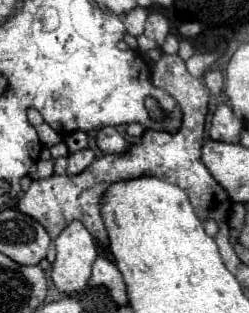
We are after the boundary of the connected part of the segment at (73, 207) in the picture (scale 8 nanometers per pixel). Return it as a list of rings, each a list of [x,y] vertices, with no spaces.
[[[162,54],[162,58],[152,66],[152,82],[154,86],[166,90],[170,96],[176,98],[184,112],[184,122],[180,132],[168,134],[168,132],[154,132],[146,130],[144,136],[132,144],[128,150],[114,154],[114,156],[100,156],[96,158],[84,172],[76,176],[50,176],[46,180],[34,180],[30,190],[24,192],[18,200],[18,210],[38,220],[52,240],[58,238],[58,234],[72,222],[80,220],[86,228],[92,228],[92,236],[100,242],[100,246],[108,248],[108,236],[104,230],[104,222],[100,218],[100,196],[102,192],[118,180],[126,178],[138,178],[138,176],[158,176],[168,182],[180,184],[180,188],[188,194],[196,216],[200,220],[214,218],[216,222],[226,220],[232,208],[232,200],[228,198],[226,190],[210,176],[208,168],[200,162],[200,148],[204,142],[204,122],[208,114],[208,88],[188,74],[184,60],[178,54]]]

